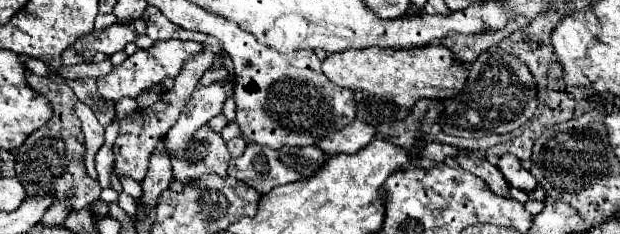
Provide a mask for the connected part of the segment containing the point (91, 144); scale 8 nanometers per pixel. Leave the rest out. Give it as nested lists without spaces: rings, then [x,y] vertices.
[[[83,102],[77,104],[77,116],[83,122],[83,134],[85,134],[85,168],[87,168],[87,174],[91,174],[91,178],[97,178],[95,154],[105,142],[105,128],[97,122],[93,110]]]

